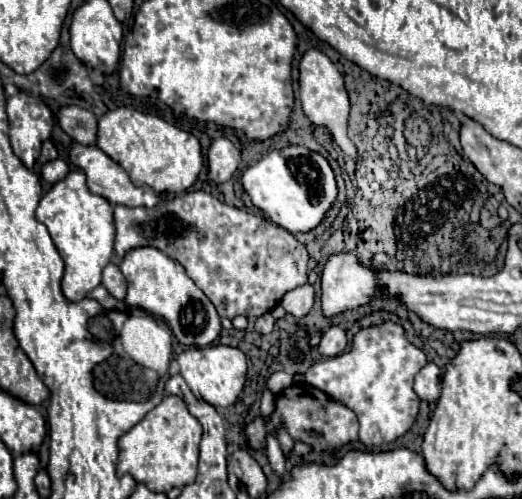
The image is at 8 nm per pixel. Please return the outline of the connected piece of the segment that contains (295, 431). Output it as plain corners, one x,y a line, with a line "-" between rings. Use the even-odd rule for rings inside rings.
306,382
292,384
290,388
286,388
284,392
280,392
276,396
276,412
272,414
268,424
264,424
262,418
256,418
254,422
250,422
246,426
248,444
252,448
262,448
266,444
266,440
264,440
266,432
268,430
274,432
280,422
286,426
288,434
294,440
302,440
308,446
312,446
314,450
338,450
340,446
346,446
346,444
354,442
356,434
358,434
356,414
350,408
346,408
344,404
332,400
330,396
326,396
324,392
320,392
318,388
314,388

